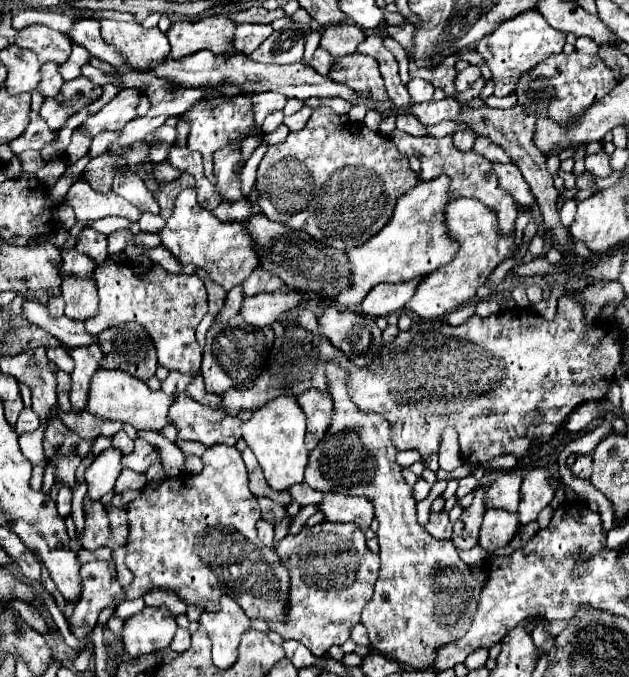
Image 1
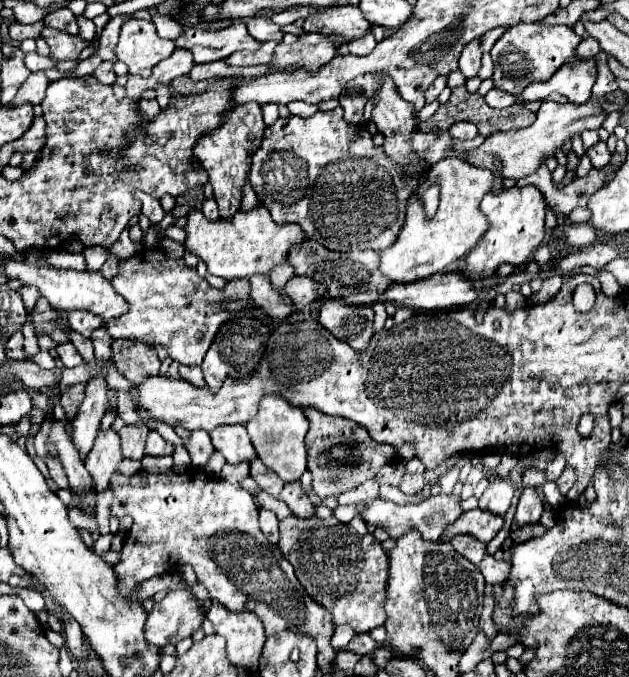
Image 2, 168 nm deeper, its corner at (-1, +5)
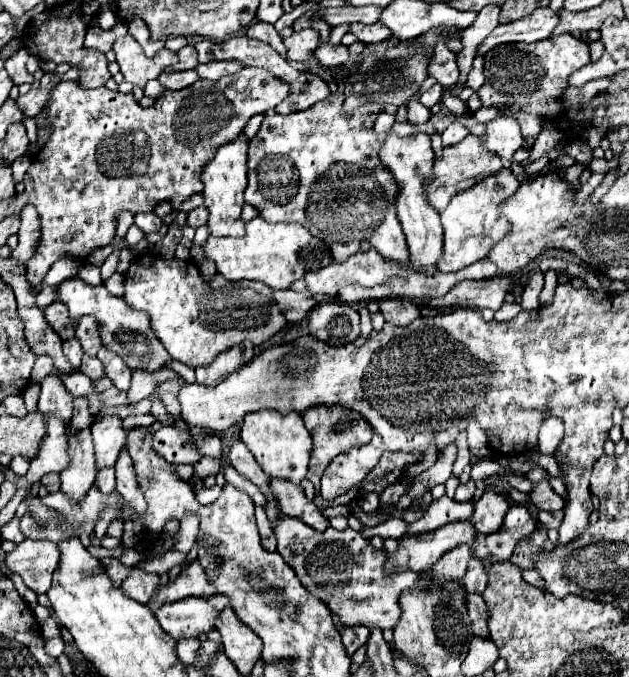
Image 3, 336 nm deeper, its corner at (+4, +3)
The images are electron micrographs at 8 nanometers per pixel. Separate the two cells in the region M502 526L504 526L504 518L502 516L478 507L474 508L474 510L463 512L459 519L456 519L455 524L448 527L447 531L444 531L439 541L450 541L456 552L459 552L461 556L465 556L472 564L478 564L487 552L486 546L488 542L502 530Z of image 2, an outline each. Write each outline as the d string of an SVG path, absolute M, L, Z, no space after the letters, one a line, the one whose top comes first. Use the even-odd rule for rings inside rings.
M478 507L463 512L459 519L456 519L455 524L444 531L439 541L450 541L453 536L458 534L469 534L475 536L481 543L488 544L502 530L502 526L504 526L502 516Z
M458 534L453 536L450 544L459 552L461 556L465 556L472 564L478 564L487 552L487 544L481 543L475 536L469 534Z

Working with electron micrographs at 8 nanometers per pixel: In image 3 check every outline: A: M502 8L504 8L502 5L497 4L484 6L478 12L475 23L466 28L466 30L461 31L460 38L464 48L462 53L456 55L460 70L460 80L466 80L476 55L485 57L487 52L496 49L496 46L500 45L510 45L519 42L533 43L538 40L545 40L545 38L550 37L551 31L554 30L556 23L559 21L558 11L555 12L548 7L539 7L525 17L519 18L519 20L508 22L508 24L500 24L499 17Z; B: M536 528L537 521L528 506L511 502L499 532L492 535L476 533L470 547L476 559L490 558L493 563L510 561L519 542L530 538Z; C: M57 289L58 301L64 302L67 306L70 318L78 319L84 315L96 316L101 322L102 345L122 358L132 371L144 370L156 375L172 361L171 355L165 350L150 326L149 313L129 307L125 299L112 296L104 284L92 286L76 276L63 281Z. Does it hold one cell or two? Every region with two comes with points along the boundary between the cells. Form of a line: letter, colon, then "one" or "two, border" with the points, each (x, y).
A: two, border (499, 24), (476, 47), (476, 54)
B: one
C: one

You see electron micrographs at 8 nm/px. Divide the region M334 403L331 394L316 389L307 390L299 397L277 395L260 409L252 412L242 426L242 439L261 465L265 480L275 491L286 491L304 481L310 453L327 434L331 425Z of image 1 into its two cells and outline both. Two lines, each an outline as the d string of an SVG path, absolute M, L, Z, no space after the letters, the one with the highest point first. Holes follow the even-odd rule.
M316 389L307 390L296 397L303 413L306 415L305 447L309 454L327 434L331 425L334 403L331 394L322 393Z
M285 394L277 395L260 409L252 412L242 426L242 439L261 465L265 480L275 491L286 491L304 481L304 472L309 459L305 447L306 415L297 399Z

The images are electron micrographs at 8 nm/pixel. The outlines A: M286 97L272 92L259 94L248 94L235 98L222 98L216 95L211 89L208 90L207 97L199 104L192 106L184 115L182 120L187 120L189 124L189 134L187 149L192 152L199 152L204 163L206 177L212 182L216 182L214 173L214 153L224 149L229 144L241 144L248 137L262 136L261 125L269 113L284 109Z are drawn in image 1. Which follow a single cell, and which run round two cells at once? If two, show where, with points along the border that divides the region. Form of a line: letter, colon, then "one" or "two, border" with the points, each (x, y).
A: two, border (250, 96), (252, 124), (253, 128), (259, 132)

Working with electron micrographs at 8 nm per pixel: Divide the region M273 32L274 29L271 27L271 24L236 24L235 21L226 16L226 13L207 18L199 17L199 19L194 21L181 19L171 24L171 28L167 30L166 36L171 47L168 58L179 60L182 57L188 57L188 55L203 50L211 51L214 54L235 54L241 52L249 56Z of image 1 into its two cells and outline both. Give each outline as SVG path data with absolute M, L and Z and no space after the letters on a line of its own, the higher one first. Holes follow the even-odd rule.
M226 13L199 17L194 21L176 21L166 33L171 47L168 58L179 60L203 50L214 54L235 54L238 52L233 44L235 30L236 22L227 17Z
M236 24L233 38L235 50L249 56L265 39L268 39L273 32L274 29L271 27L271 24Z

